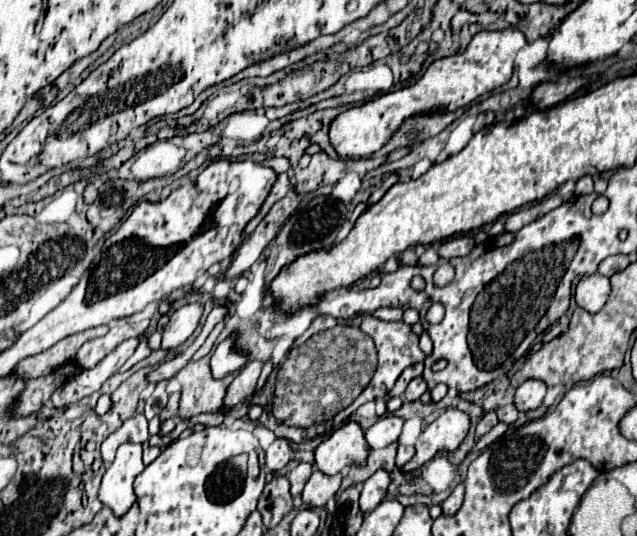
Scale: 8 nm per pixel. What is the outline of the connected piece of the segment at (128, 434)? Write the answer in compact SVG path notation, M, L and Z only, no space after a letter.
M134 414L128 418L116 432L112 432L104 442L102 442L102 460L106 466L112 464L116 448L124 442L138 442L144 444L150 438L148 434L148 420L144 414Z

